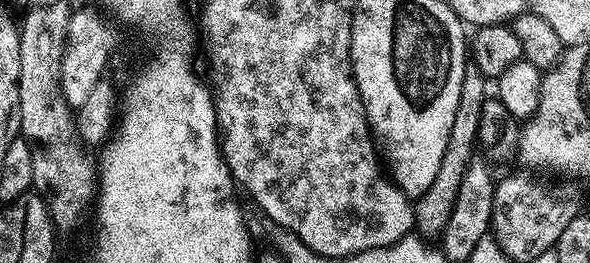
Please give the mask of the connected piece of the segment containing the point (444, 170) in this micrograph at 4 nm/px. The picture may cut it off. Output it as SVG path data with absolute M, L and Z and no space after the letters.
M466 62L463 73L463 89L459 89L459 106L455 108L455 121L451 124L451 137L447 137L447 150L443 152L443 161L439 165L439 173L435 173L435 181L427 188L427 193L420 195L413 203L413 226L416 234L426 241L440 240L447 229L447 221L451 217L451 209L455 209L455 197L459 197L459 185L463 185L463 177L469 164L474 162L473 147L478 146L479 113L487 98L487 81L483 73L473 62Z

